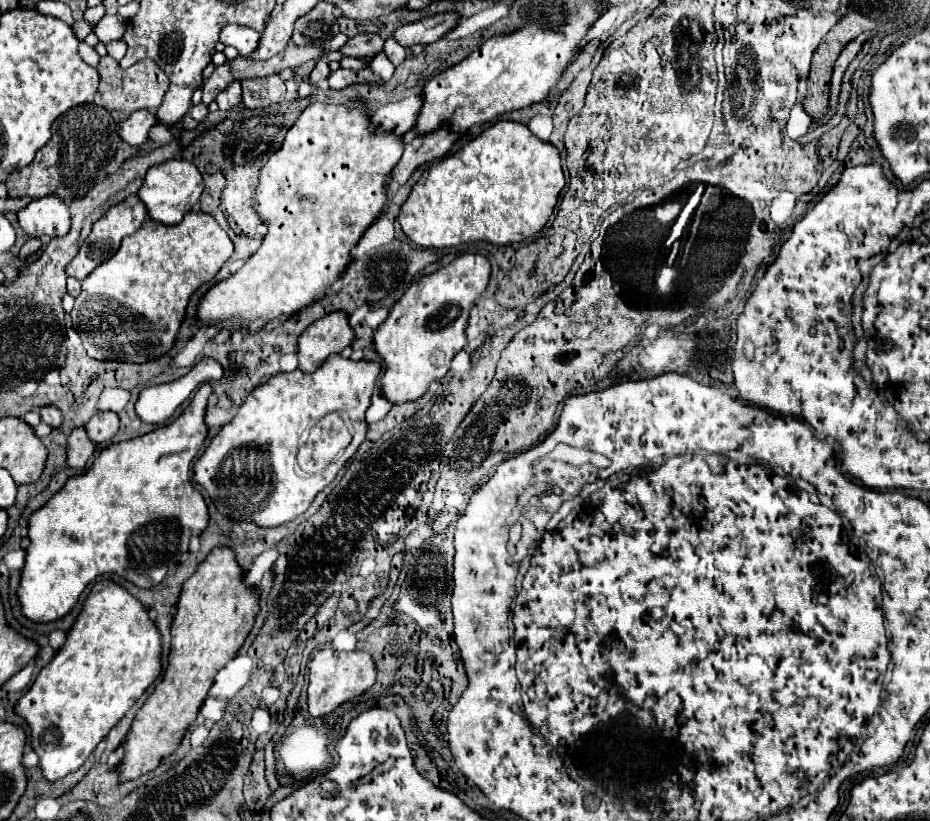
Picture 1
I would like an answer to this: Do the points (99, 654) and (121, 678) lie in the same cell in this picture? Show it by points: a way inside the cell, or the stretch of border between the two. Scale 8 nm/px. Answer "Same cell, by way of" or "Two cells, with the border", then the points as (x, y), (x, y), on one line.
Same cell, by way of (114, 661)

